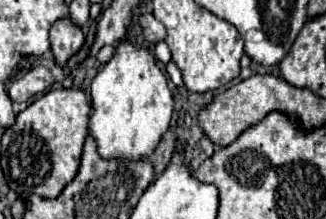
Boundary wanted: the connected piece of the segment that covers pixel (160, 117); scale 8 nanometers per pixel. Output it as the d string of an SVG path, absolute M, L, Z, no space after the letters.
M122 41L116 47L116 53L108 63L102 65L100 73L92 81L92 113L88 121L88 131L96 141L98 155L102 159L124 159L124 161L142 161L158 147L162 135L168 129L172 117L172 93L162 71L156 67L154 55L146 49Z

